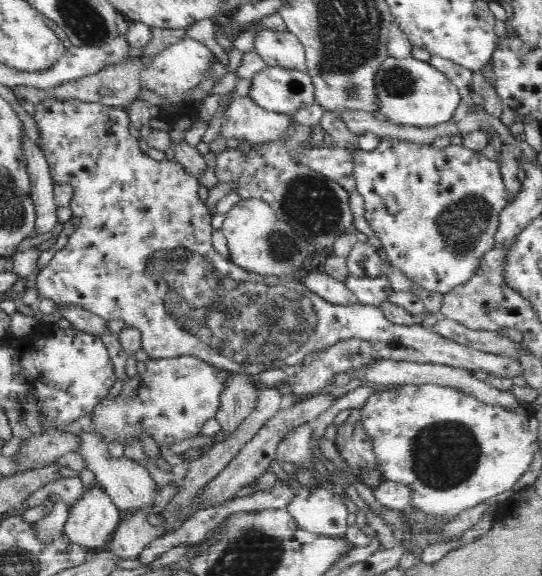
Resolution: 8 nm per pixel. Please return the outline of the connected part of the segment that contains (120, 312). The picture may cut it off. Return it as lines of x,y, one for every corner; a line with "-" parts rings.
46,100
35,104
34,124
38,130
38,144
45,153
48,162
48,171
54,185
72,185
75,193
69,206
73,215
81,220
81,224
75,232
68,238
68,243
64,245
54,255
54,258
41,269
36,280
37,301
40,299
52,299
56,303
56,309
72,310
80,309
90,311
90,314
102,317
106,322
114,322
122,319
127,326
140,328
141,345
150,358
177,358
180,356
194,356
201,362
206,362
211,366
224,371
232,371
234,374
256,375
272,368
282,368
284,365
294,365
300,368
310,356
317,356
324,350
328,350
335,343
343,339
358,338
371,340
371,344
379,353
382,360
394,360
416,362
421,364
442,364
455,368
470,370
472,373
477,369
482,369
490,375
505,379
514,379
524,375
524,367
518,358
509,358
503,355
494,355
462,345
453,339
448,339
436,331
425,329
420,325
404,327
396,325
386,318
380,307
366,305
356,301
356,303
336,304
326,301
321,296
316,295
307,289
302,282
295,281
287,274
265,275
260,272
248,271
242,266
232,262
228,258
219,255
212,246
211,235
214,228
210,225
211,215
208,206
198,197
199,180
186,172
186,168
178,161
162,160
157,162
140,150
140,143
134,138
128,127
130,127
129,117
125,108
107,106
101,103
86,103
82,100

